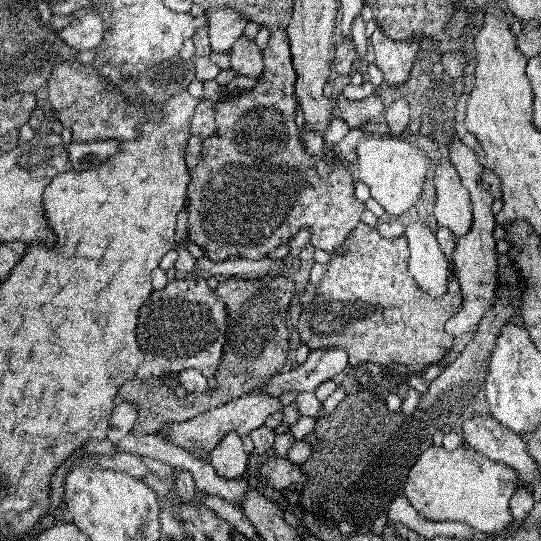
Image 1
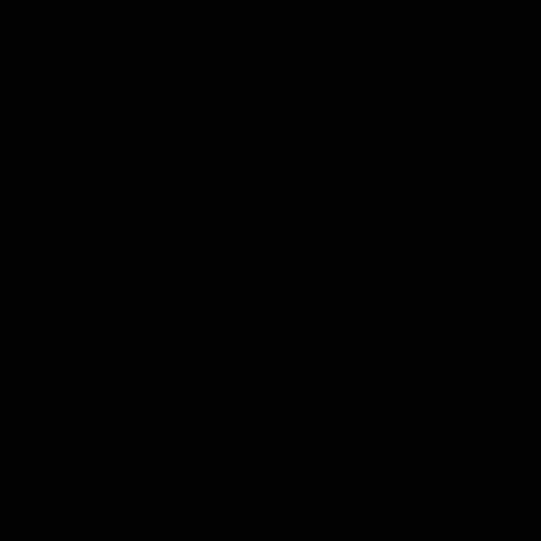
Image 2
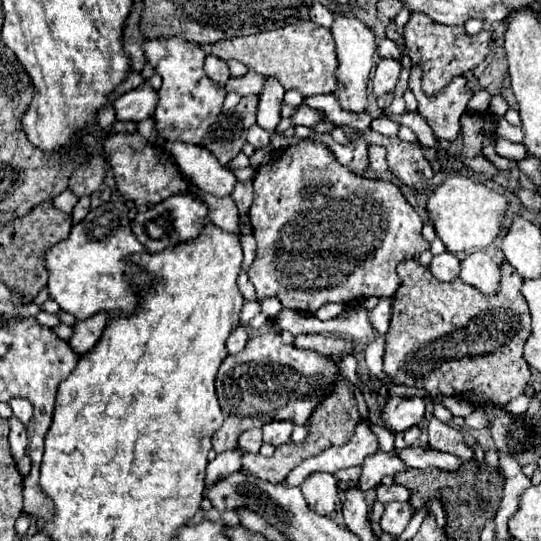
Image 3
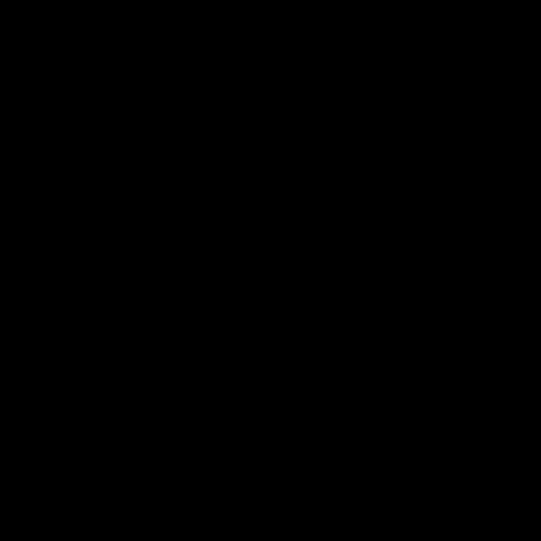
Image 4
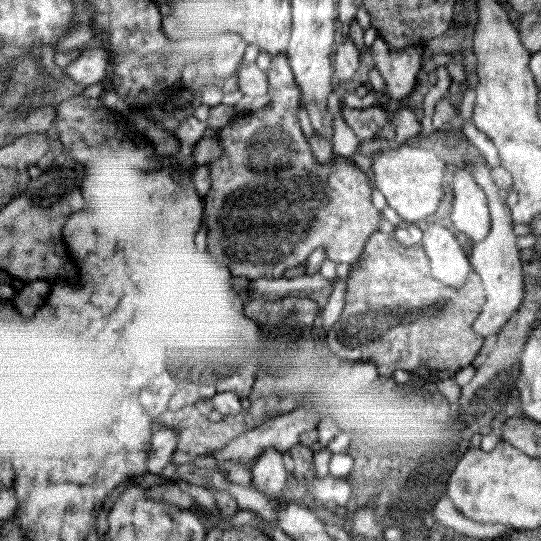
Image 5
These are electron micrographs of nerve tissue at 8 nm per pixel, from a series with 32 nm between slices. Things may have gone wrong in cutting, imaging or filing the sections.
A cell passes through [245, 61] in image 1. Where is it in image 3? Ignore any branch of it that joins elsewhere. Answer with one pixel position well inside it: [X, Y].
[303, 116]

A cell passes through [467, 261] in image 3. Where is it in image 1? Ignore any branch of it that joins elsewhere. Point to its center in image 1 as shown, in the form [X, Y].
[428, 268]

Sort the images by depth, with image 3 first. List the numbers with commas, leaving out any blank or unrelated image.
3, 5, 1

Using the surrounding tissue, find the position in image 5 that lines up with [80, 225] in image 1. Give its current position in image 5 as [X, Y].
[99, 260]

